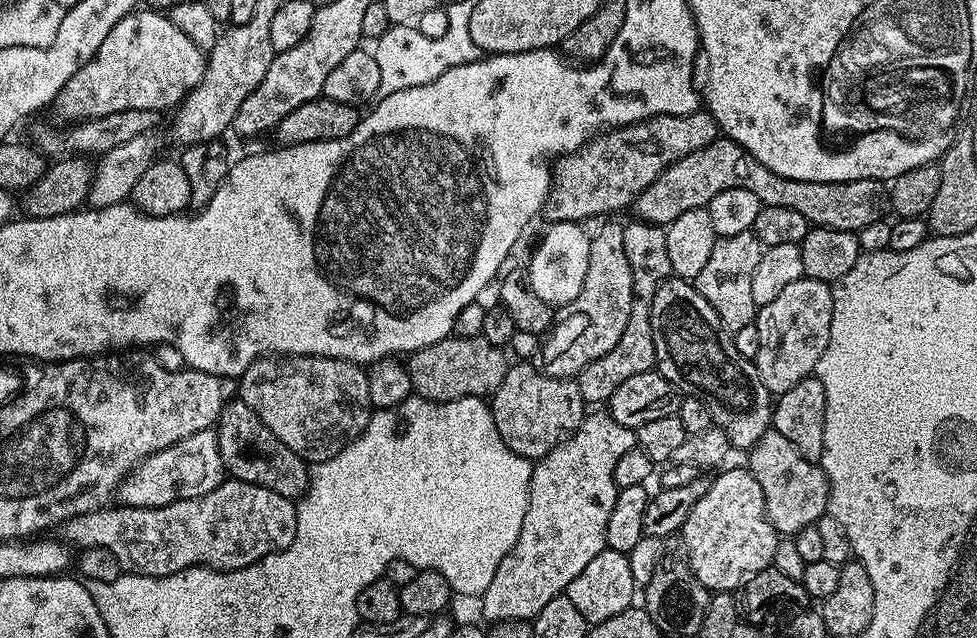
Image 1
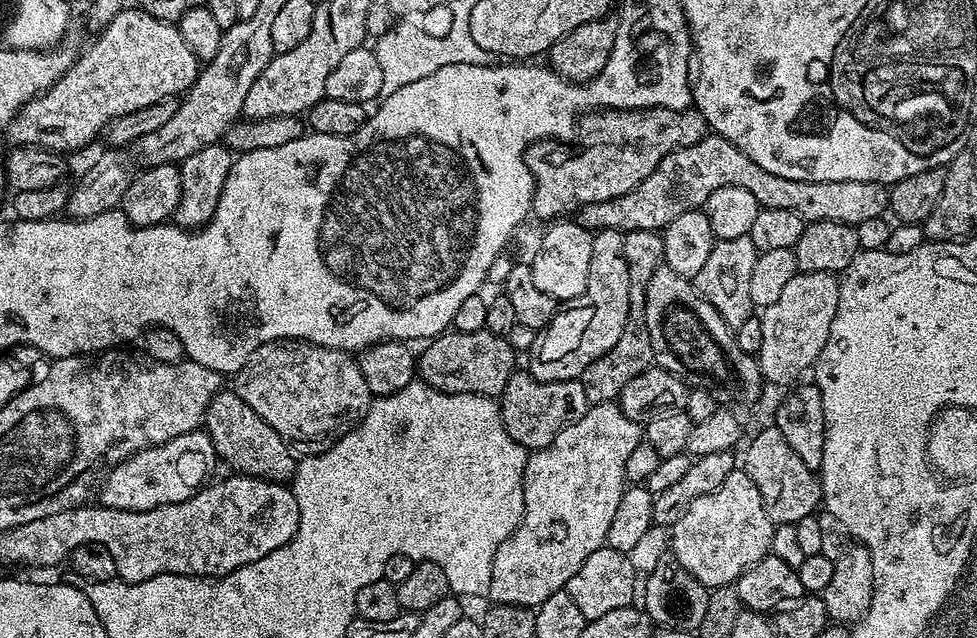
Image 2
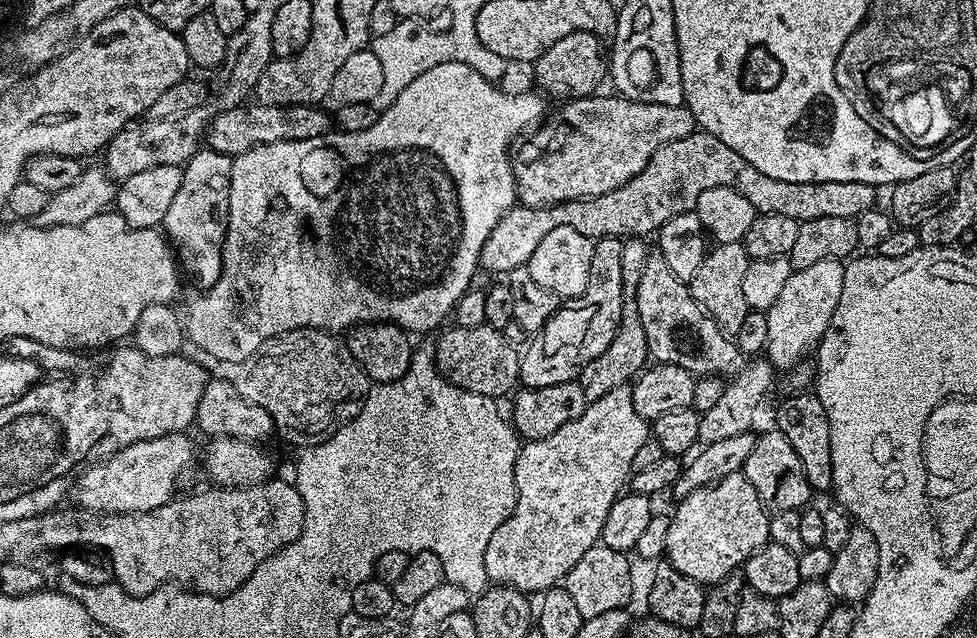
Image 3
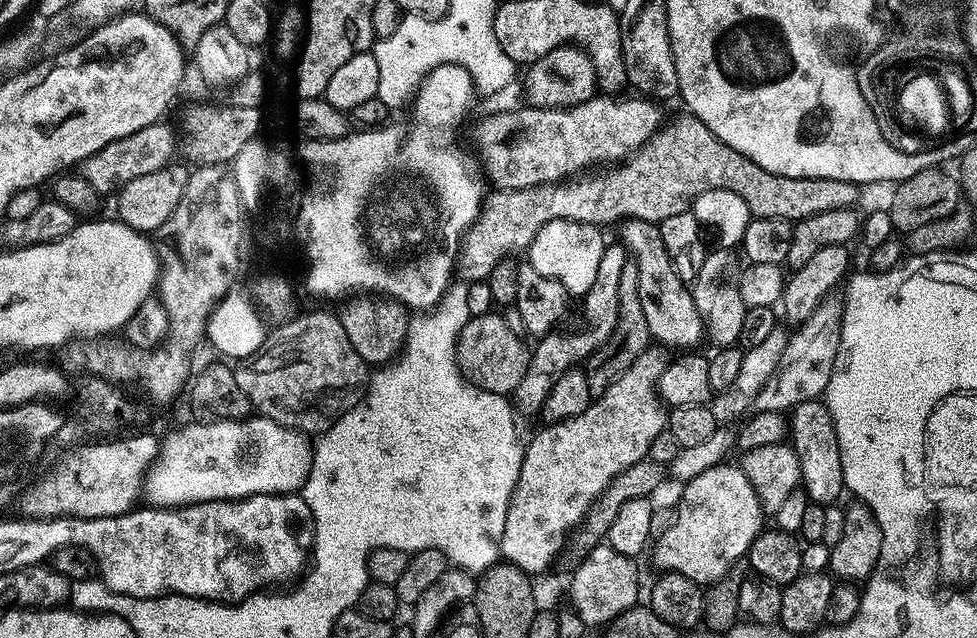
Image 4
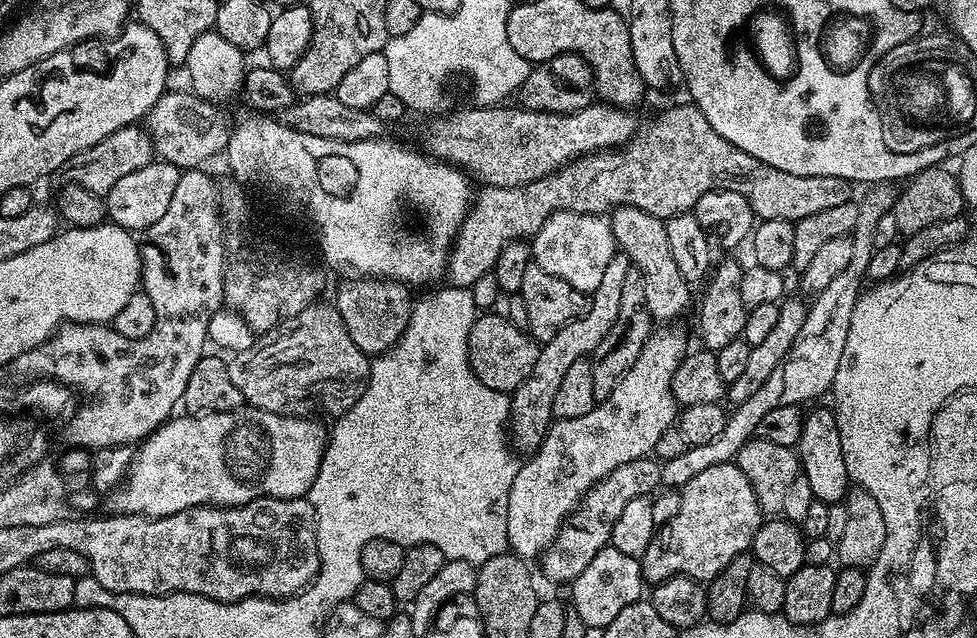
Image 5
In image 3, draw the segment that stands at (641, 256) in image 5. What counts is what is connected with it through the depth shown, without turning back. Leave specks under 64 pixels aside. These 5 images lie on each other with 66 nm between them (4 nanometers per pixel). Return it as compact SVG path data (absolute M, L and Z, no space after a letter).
M659 254L648 257L646 270L642 270L642 282L638 282L636 301L638 302L638 318L642 318L642 330L646 330L646 342L653 361L682 366L684 370L697 377L731 378L745 365L745 357L741 356L736 348L735 339L716 325L716 319L692 297L691 287L671 272L670 266L666 266L666 258L662 258Z

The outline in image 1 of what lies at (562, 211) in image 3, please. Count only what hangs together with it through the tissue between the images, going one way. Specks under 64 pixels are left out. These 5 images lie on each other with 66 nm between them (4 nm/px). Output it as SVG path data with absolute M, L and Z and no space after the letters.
M718 138L710 142L710 146L702 146L702 150L694 150L694 154L686 154L686 158L674 162L662 174L658 174L658 178L654 178L654 182L650 182L650 186L646 186L644 193L636 200L634 211L647 224L667 226L678 218L678 214L686 214L686 210L695 208L707 208L714 194L735 188L754 190L763 206L786 206L789 210L798 210L809 225L854 233L870 226L870 222L881 219L890 200L889 189L879 180L827 184L782 178L782 174L774 174L774 170L762 166L758 158L739 148L734 141Z

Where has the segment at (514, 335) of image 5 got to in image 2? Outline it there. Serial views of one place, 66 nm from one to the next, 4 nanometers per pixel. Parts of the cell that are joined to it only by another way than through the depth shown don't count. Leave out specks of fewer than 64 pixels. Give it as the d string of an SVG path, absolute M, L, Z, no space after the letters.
M487 328L477 332L458 332L449 330L425 343L424 353L418 356L418 376L424 383L434 386L439 392L465 392L475 396L499 397L506 382L517 371L518 353L508 344L507 339L488 331Z

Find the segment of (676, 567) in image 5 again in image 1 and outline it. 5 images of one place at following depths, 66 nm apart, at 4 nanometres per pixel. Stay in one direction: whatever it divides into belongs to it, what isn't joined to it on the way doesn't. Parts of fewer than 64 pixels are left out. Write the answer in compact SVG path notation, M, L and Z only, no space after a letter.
M747 467L728 468L709 483L706 494L694 502L694 510L682 529L683 551L692 572L709 593L735 593L754 574L772 567L778 533L768 521L762 486Z

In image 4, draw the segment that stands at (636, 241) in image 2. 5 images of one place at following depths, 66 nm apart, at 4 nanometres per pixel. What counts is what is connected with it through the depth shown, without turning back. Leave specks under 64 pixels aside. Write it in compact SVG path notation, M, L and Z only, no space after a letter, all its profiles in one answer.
M630 258L626 266L622 266L622 278L618 281L618 322L608 341L586 361L586 382L592 397L602 395L650 347L651 340L650 326L646 326L642 302L638 302L638 262Z

